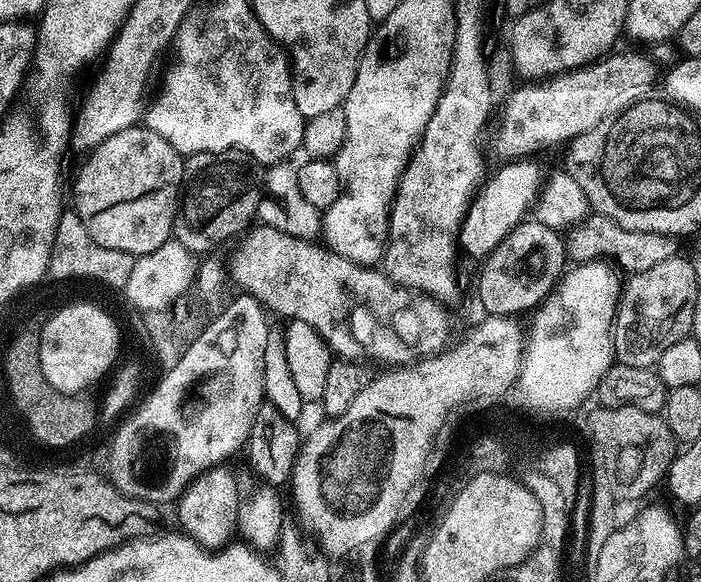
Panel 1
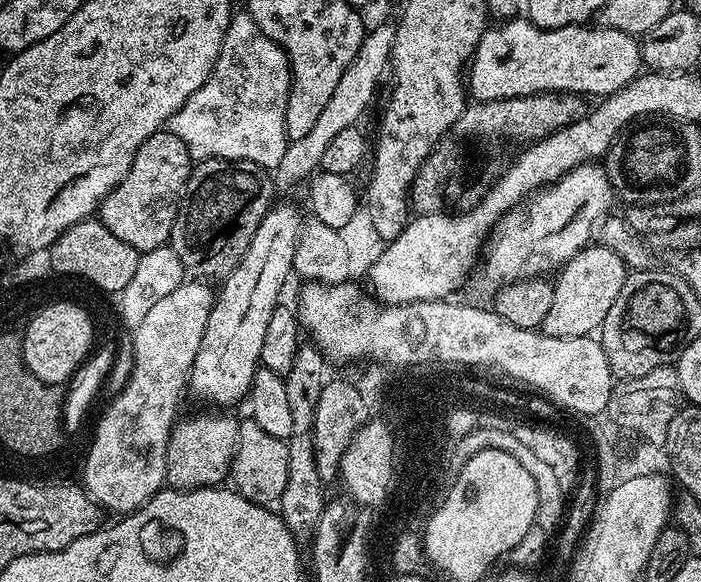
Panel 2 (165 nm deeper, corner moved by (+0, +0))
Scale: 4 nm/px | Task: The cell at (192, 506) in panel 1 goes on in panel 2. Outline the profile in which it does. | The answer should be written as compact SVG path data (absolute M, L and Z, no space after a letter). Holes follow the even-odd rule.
M208 410L189 420L177 419L170 434L166 454L167 487L177 490L215 488L229 479L232 459L238 450L240 420L232 416L219 416L219 411Z

